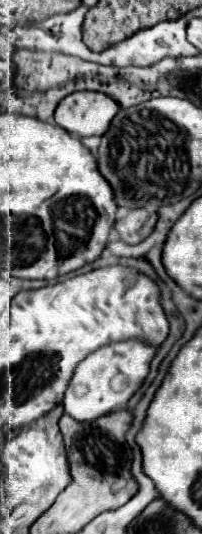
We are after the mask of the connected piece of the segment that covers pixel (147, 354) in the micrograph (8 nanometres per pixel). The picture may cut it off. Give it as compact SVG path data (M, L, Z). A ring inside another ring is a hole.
M141 339L117 341L93 351L87 359L83 359L77 365L69 389L65 391L65 399L63 399L65 413L77 421L95 421L97 417L127 407L129 399L135 395L135 391L143 385L145 377L149 375L149 365L155 353L157 347L147 345Z

